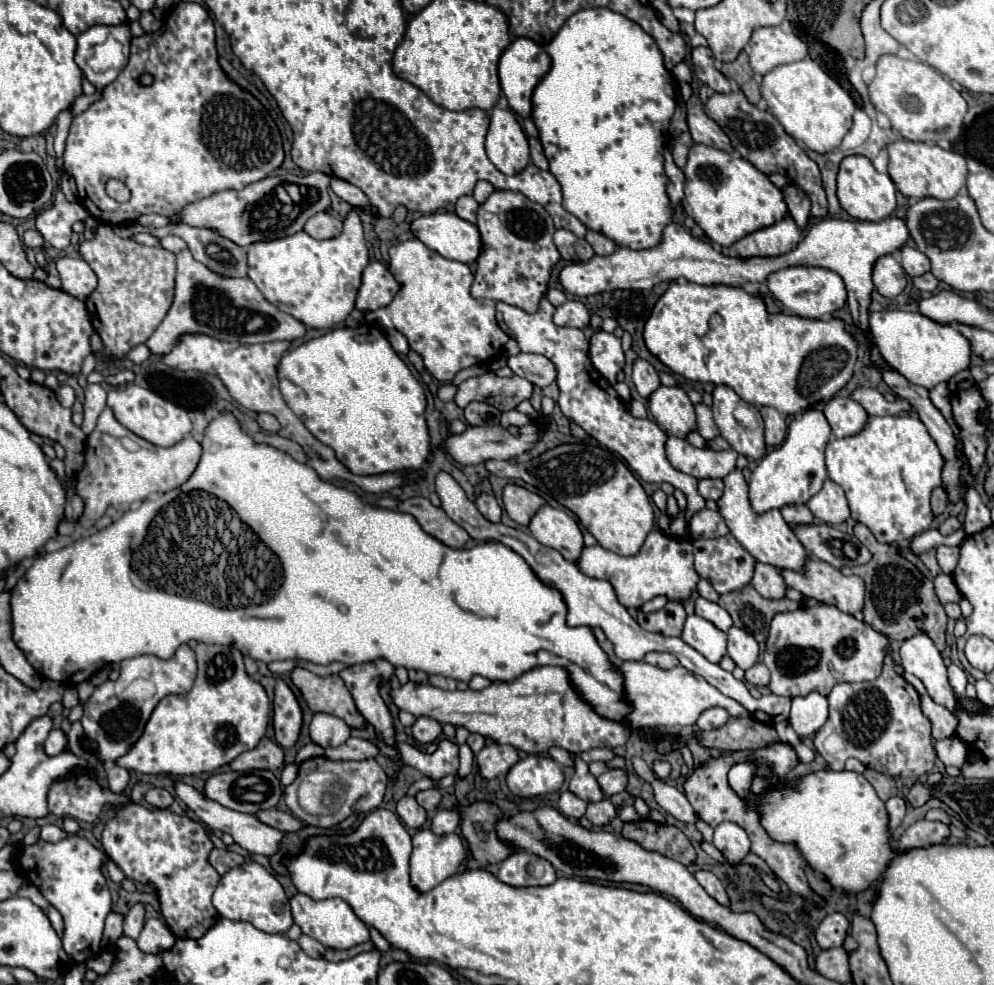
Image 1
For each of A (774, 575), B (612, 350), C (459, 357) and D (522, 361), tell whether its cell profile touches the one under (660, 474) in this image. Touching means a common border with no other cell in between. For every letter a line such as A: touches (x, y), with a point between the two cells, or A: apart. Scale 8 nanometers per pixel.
A: apart
B: touches (595, 367)
C: touches (499, 323)
D: touches (547, 358)

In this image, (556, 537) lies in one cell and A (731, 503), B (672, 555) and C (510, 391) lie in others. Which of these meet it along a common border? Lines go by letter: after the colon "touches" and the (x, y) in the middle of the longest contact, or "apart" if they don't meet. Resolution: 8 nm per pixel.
A: apart
B: touches (580, 554)
C: apart

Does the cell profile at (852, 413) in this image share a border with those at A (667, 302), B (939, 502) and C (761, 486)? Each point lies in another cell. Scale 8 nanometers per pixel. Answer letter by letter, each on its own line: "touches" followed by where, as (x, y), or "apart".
A: touches (829, 399)
B: apart
C: touches (827, 421)

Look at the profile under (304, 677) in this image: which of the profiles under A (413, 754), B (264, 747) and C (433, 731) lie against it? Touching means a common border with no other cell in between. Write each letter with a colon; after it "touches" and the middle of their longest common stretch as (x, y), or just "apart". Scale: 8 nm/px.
A: apart
B: apart
C: apart

